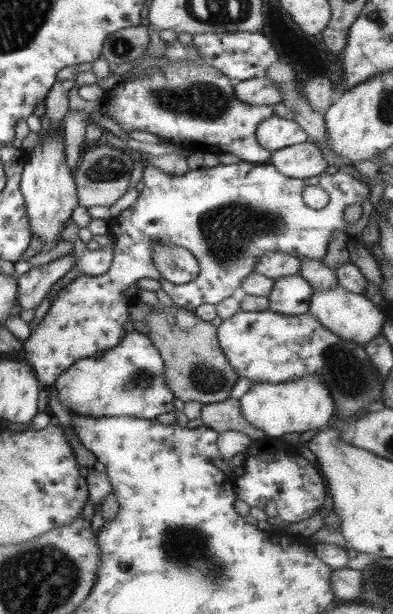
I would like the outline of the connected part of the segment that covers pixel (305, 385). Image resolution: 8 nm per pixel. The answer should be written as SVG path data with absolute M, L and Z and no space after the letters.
M315 374L281 384L252 384L239 403L245 419L252 426L263 430L269 439L294 440L304 432L324 427L335 414L335 401L329 387Z

